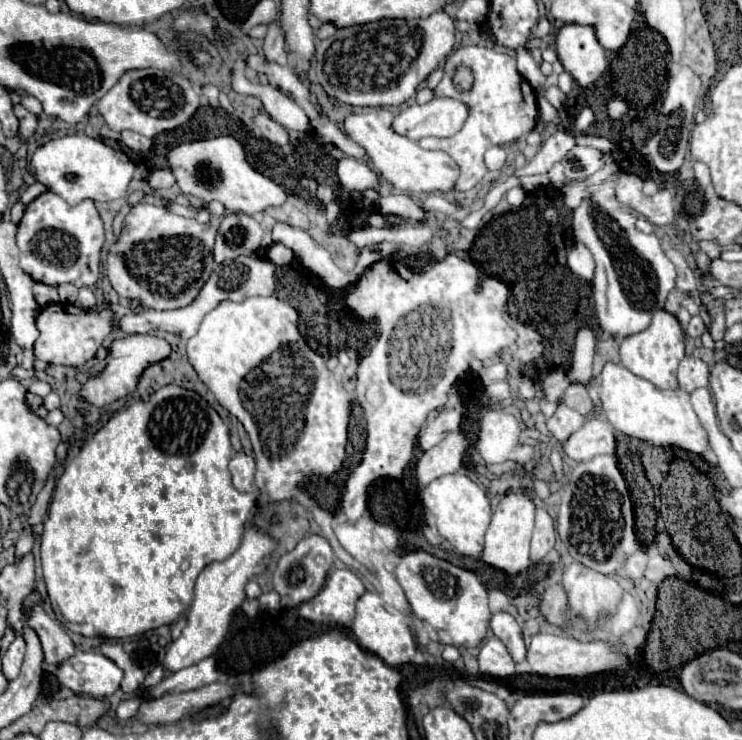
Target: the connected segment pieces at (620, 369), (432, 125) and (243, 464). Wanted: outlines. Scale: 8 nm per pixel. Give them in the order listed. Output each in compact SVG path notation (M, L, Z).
M605 363L601 375L601 403L607 421L629 437L639 437L659 447L681 447L689 453L703 455L711 465L717 465L717 459L707 443L707 435L693 411L689 395L685 391L665 391L657 389L653 383L633 375L619 363Z
M435 97L425 105L405 107L393 121L393 129L413 141L423 137L451 137L469 117L469 107L451 97Z
M243 449L235 451L231 461L229 461L229 471L233 477L233 485L239 491L249 491L253 485L253 475L255 475L255 461L251 455L247 455Z

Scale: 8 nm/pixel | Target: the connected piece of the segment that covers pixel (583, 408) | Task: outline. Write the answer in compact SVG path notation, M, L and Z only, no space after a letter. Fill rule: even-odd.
M571 383L563 395L563 401L565 405L569 405L571 409L579 411L581 415L589 415L591 409L593 409L593 403L589 399L589 393L587 393L587 387L583 383Z

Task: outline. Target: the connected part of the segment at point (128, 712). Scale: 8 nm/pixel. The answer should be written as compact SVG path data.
M135 697L135 699L123 701L123 703L119 705L117 719L119 719L119 721L127 721L127 719L131 719L131 717L137 713L137 709L139 709L141 703L143 703L143 697Z

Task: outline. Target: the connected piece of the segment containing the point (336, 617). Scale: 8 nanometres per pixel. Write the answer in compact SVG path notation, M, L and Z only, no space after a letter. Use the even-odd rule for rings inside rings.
M333 569L317 597L299 605L299 615L315 623L349 627L355 615L355 601L365 593L365 585L351 569Z

